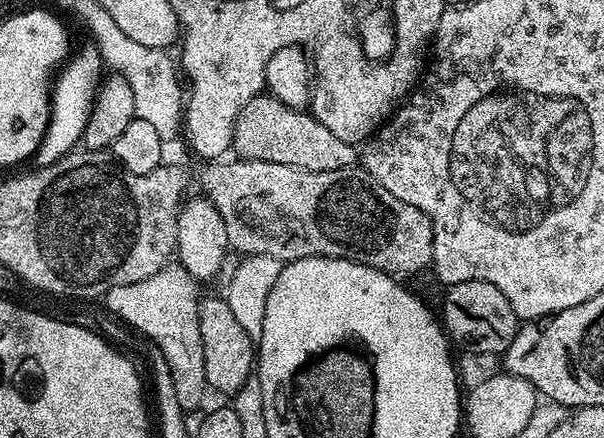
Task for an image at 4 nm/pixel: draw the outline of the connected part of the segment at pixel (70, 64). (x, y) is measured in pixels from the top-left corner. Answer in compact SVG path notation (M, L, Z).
M93 41L86 42L84 47L67 59L53 81L48 131L45 132L34 153L37 167L50 165L67 156L77 147L84 135L86 122L89 120L89 110L104 74L104 63L99 48Z

